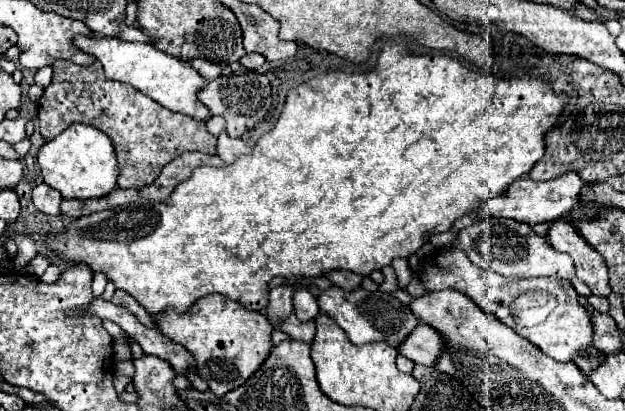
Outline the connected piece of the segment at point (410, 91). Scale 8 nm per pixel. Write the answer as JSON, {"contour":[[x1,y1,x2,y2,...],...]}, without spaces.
{"contour":[[391,44,387,46,373,72,325,72,317,78,299,84,287,94,285,108,281,112,281,118,277,120,275,128,269,134,263,134,251,156,239,156,233,164,225,168,213,168,213,166,201,166,193,170,193,176,185,182,181,182,173,194,163,202,133,202,127,206,115,208,115,210,103,210,93,212,89,216,81,216,71,220,57,236,47,236,45,244,63,260,75,262,75,264,87,264,93,272,103,272,117,290,127,292,133,296,151,316,161,314,165,310,175,310,179,314,187,312,197,300,201,300,207,294,223,294,231,300,239,302,247,310,265,310,267,306,267,294,269,294,269,282,275,276,283,278,299,278,299,276,325,276,331,270,349,270,361,276,369,276,373,270,381,270,383,266,391,264,393,258,409,258,415,254,433,234,447,232,453,222,473,210,481,204,481,200,489,200,493,196,499,196,505,192,505,188,517,180,519,176,525,176,533,164,543,156,545,152,545,132,553,128,561,116,563,106,567,104,567,96,557,96,551,86,543,80,521,76,513,80,495,78,495,76,483,76,479,72,467,70,457,58,451,56,435,56,435,54,405,54,405,46]]}

